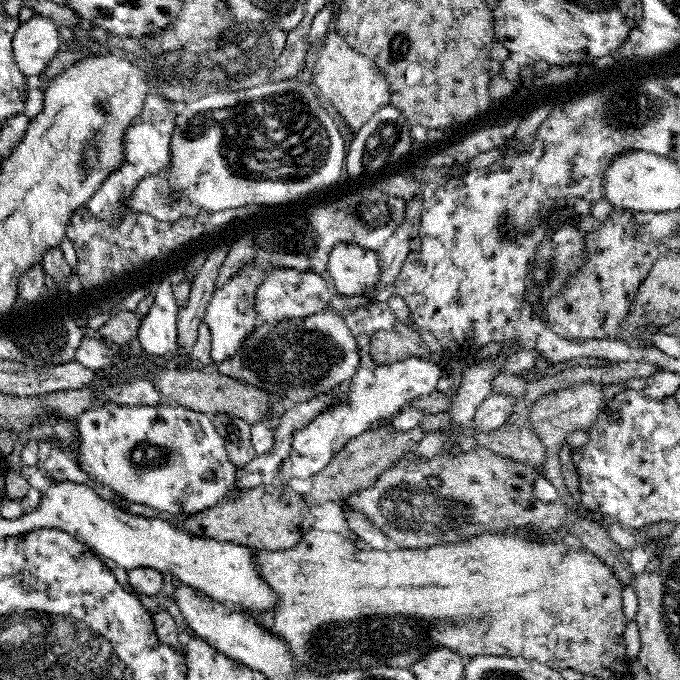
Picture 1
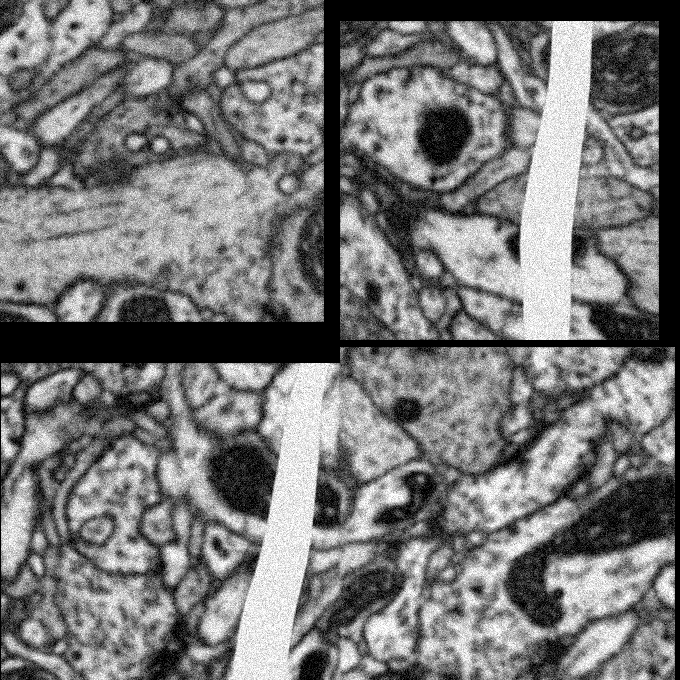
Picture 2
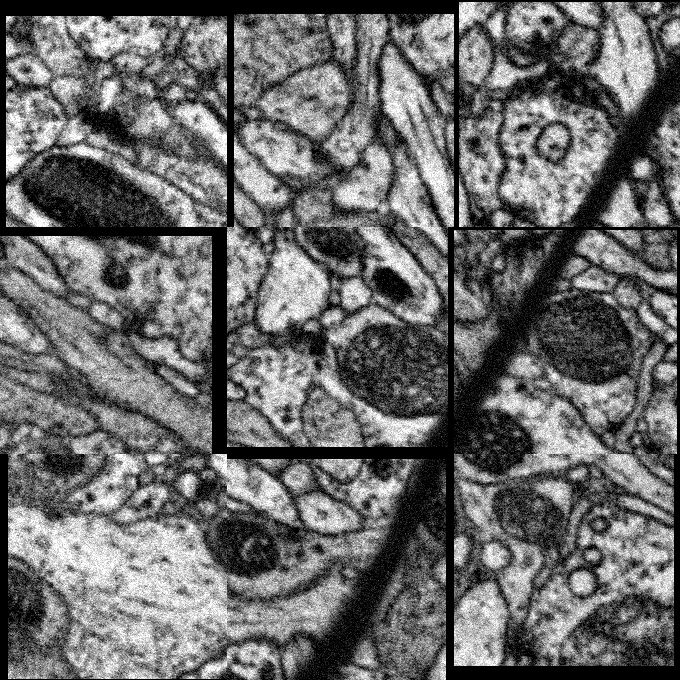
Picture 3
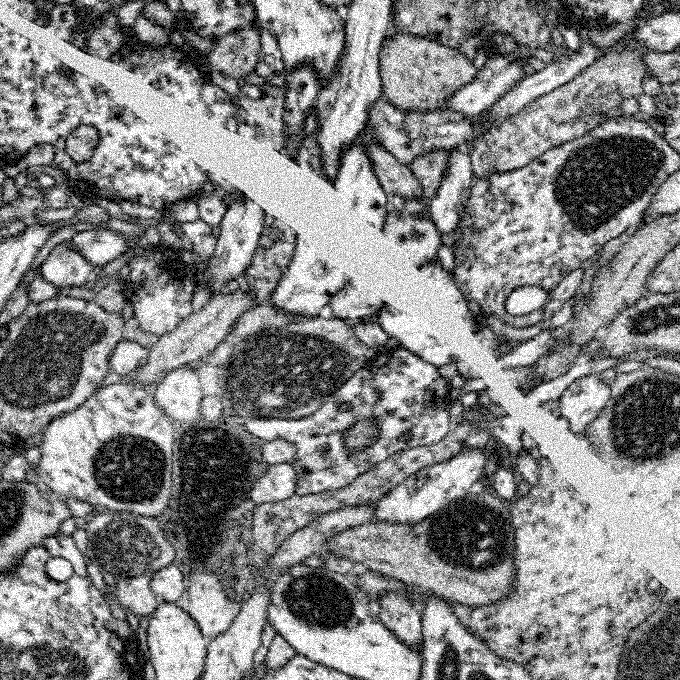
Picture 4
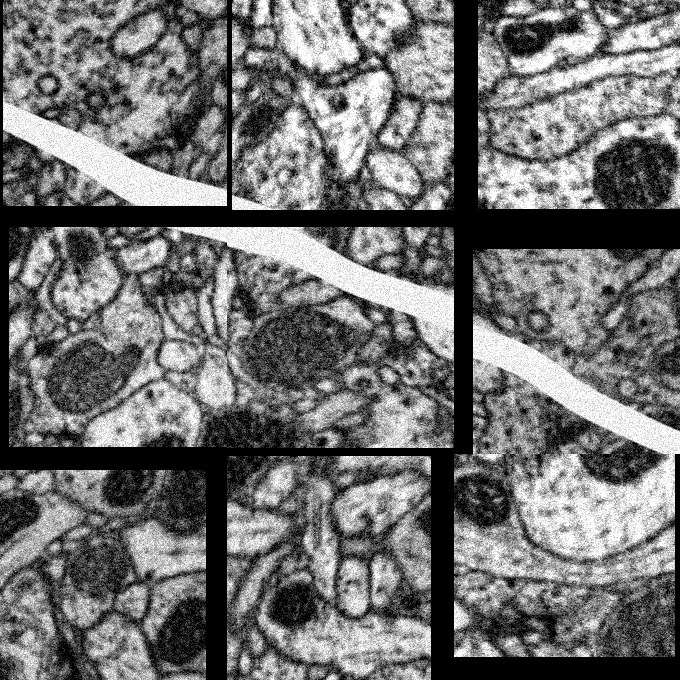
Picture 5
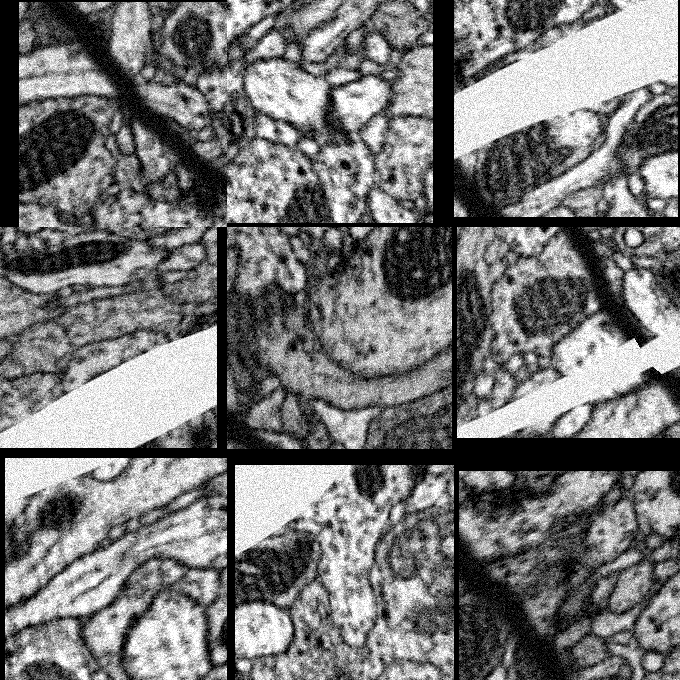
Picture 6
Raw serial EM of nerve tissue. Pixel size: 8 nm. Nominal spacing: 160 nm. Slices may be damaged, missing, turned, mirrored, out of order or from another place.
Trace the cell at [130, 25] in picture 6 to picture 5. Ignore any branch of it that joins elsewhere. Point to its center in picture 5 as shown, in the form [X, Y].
[317, 534]

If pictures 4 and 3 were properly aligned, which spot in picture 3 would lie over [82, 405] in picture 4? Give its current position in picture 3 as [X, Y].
[532, 379]

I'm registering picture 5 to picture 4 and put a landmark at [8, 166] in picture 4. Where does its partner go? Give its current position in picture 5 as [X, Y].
[11, 163]

